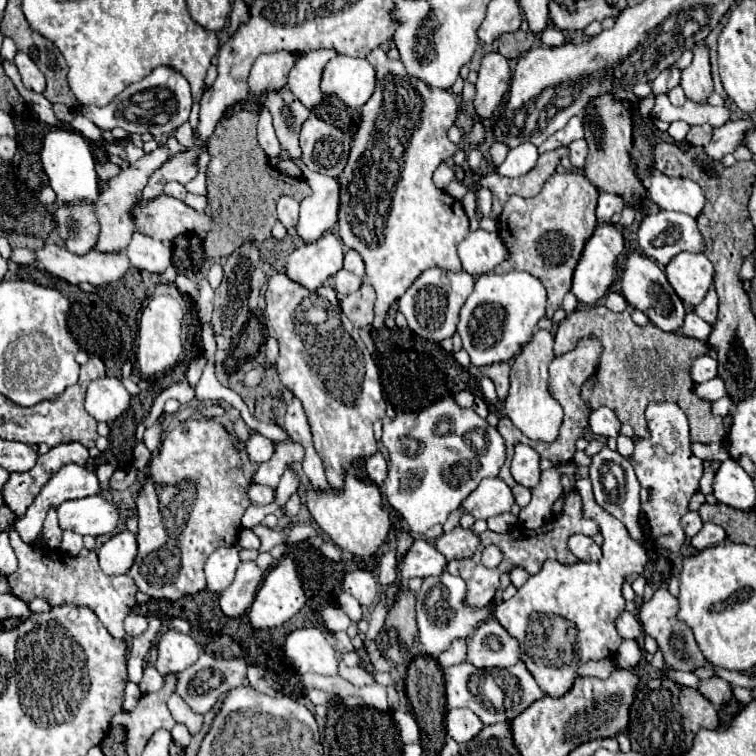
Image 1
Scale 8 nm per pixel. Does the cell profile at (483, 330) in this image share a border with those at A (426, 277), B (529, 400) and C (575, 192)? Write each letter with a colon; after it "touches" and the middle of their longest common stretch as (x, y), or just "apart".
A: touches (462, 304)
B: touches (523, 346)
C: touches (531, 275)

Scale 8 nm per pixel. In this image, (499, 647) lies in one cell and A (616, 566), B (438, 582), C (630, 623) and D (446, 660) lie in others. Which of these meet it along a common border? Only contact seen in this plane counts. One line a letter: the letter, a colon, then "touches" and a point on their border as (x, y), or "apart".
A: touches (510, 634)
B: touches (477, 627)
C: apart
D: touches (466, 650)

